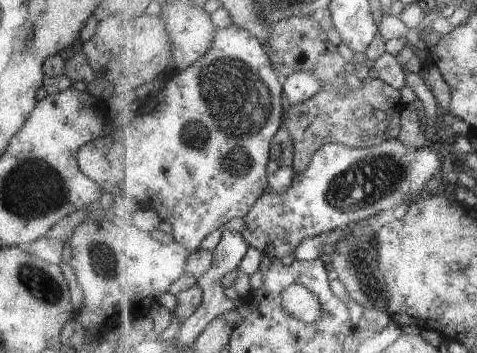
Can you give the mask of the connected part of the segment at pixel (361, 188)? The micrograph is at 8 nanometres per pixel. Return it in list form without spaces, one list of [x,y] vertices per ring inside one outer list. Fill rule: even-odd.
[[[389,139],[383,141],[381,144],[375,145],[374,147],[348,147],[344,144],[339,143],[327,143],[323,145],[312,158],[311,164],[305,169],[305,172],[295,173],[291,186],[282,193],[275,193],[275,191],[266,191],[263,196],[255,203],[255,206],[250,210],[250,213],[243,219],[245,219],[246,227],[241,234],[246,238],[246,241],[250,246],[255,247],[263,255],[281,258],[288,261],[297,260],[295,258],[296,250],[299,245],[307,237],[317,236],[317,234],[323,234],[323,232],[328,232],[329,230],[335,230],[335,228],[344,229],[345,227],[354,224],[359,224],[360,222],[365,222],[370,216],[375,216],[379,214],[381,210],[394,209],[402,202],[411,204],[413,200],[420,198],[418,194],[421,192],[430,191],[432,188],[441,189],[442,175],[441,175],[441,160],[439,156],[435,153],[435,147],[433,145],[425,146],[423,148],[415,148],[409,146],[409,144],[401,142],[399,139]]]

